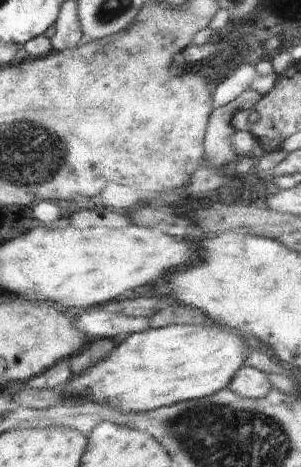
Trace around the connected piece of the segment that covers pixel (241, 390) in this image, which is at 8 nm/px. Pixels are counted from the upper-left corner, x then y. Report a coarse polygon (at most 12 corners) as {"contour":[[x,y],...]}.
{"contour":[[244,364],[227,387],[257,399],[272,385],[265,372]]}

